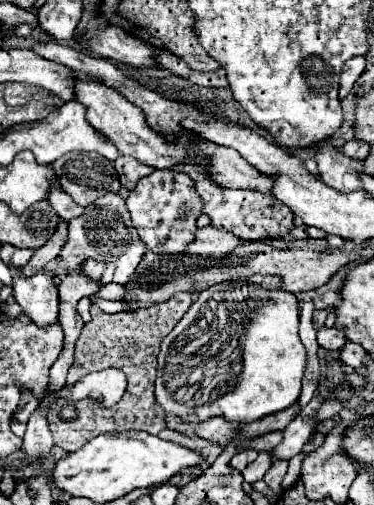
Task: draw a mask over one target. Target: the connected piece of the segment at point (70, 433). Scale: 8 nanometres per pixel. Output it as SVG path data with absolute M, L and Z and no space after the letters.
M178 292L170 302L162 302L158 306L150 306L150 310L138 312L120 312L120 314L104 314L96 306L90 306L92 320L84 326L78 342L76 342L76 360L68 372L66 382L74 384L82 376L104 370L118 368L126 374L128 386L120 402L112 408L102 406L78 406L78 418L74 422L62 422L58 418L58 410L66 406L66 400L54 400L48 406L48 426L54 436L54 444L66 452L76 452L86 442L100 434L118 434L130 430L142 430L148 434L158 434L164 428L164 408L156 404L154 398L154 380L156 380L156 358L160 352L160 342L170 334L170 330L178 324L184 312L194 302L194 294Z

